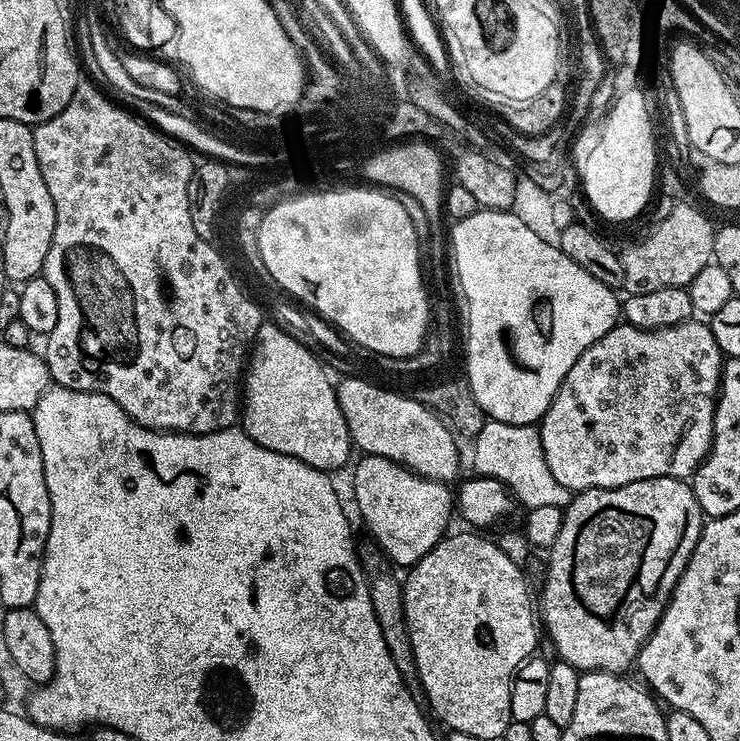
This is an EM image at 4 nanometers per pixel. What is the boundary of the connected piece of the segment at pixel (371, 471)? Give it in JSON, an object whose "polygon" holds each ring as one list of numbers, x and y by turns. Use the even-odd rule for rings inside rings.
{"polygon":[[367,454,355,461,356,473,352,476,352,488,356,491,356,508,364,519,366,527,372,531,371,539,378,545,379,551,387,555,396,564,411,566,420,561,427,552,449,531,448,519,454,516,454,496,448,493,449,485,438,480,427,480,409,468,404,468,398,462,381,456]]}

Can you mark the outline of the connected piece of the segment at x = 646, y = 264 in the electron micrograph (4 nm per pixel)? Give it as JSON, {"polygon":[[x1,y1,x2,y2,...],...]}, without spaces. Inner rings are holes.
{"polygon":[[680,204,668,212,668,217,649,234,645,240,629,246,619,253,624,271,625,293,646,294,648,291,662,290,663,287,687,289,698,270,713,263,714,224,711,224,692,204]]}

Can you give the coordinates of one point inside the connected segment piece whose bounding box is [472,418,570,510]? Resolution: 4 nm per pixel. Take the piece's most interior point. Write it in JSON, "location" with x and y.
{"location":[512,453]}

